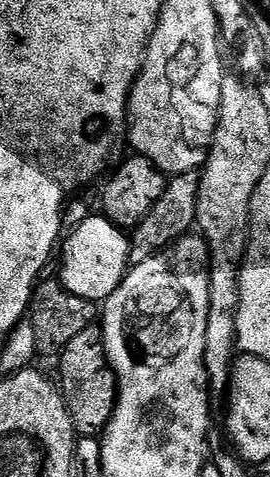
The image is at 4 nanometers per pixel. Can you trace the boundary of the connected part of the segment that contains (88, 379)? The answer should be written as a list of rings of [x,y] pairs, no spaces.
[[[91,324],[83,331],[79,331],[79,335],[75,335],[75,339],[71,339],[71,343],[67,343],[67,347],[61,350],[59,360],[61,360],[59,385],[65,394],[65,405],[69,408],[74,430],[81,437],[97,437],[104,434],[117,406],[117,375],[109,366],[109,357],[105,353],[105,338],[102,330],[96,324]]]

